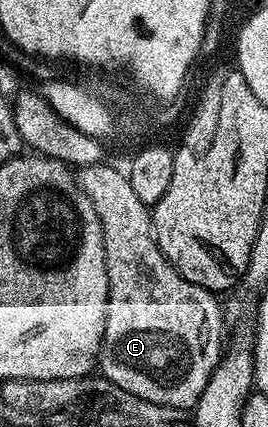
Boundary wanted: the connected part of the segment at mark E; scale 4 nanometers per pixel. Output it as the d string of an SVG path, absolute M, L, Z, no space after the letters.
M102 161L79 171L83 193L91 197L103 227L109 282L100 374L143 401L192 409L223 354L221 333L227 324L222 304L214 292L184 279L163 257L153 236L150 208L131 189L128 174L107 164Z

